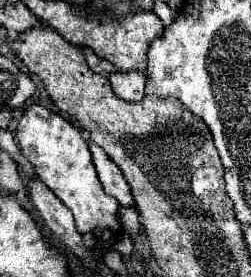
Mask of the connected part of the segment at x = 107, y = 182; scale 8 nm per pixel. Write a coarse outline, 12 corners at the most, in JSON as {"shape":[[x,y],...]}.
{"shape":[[88,143],[98,179],[120,205],[134,205],[118,165]]}

